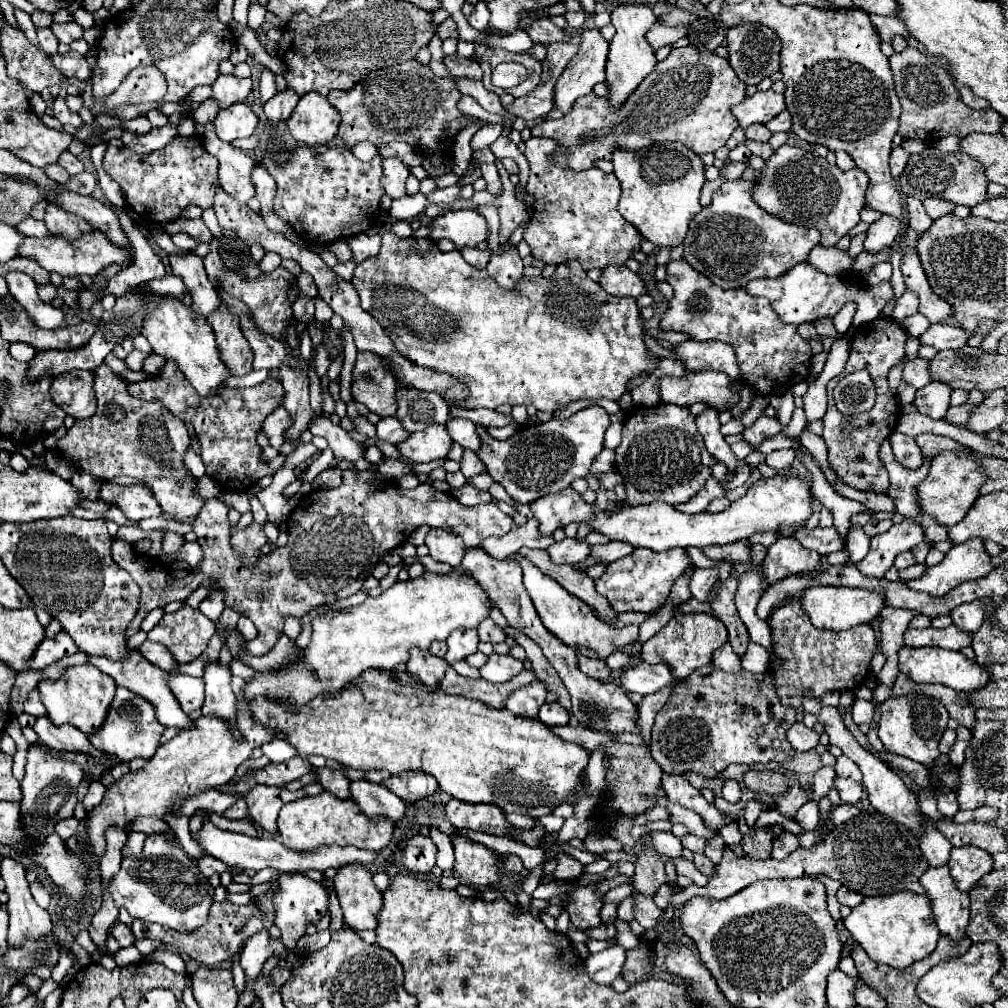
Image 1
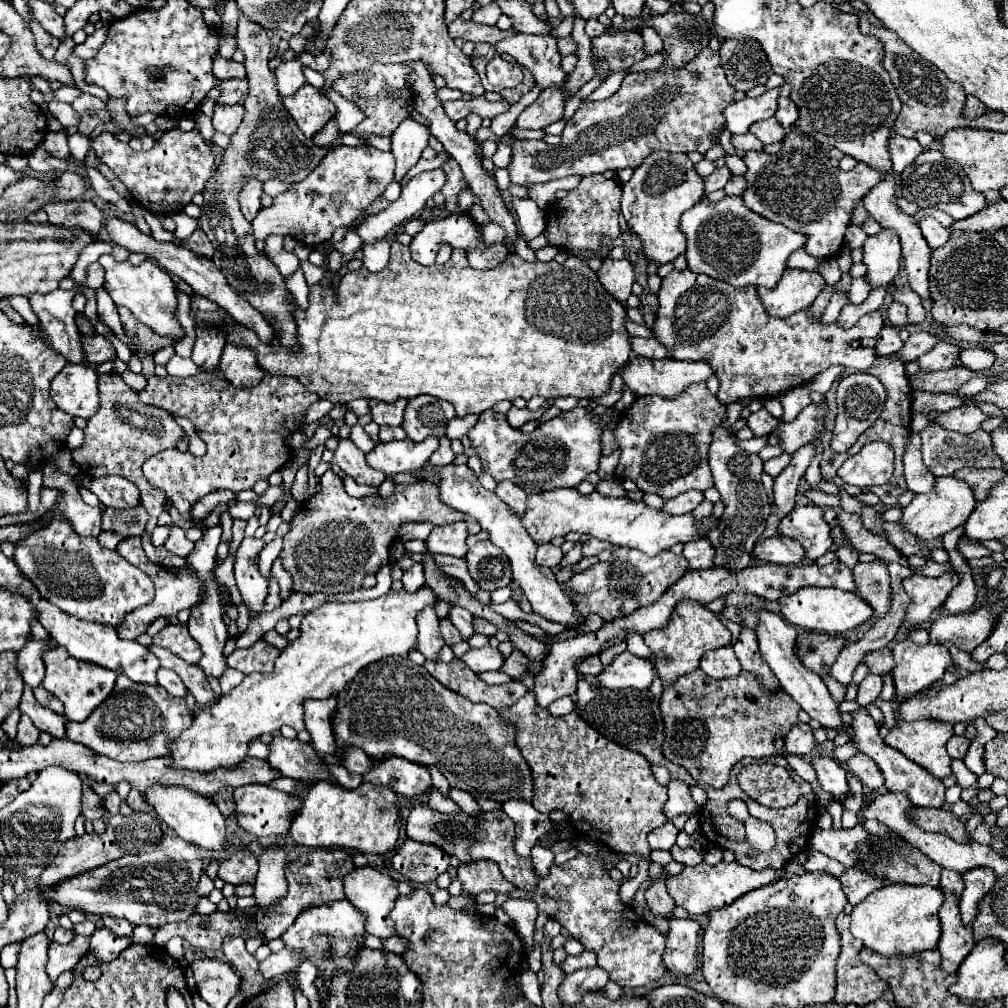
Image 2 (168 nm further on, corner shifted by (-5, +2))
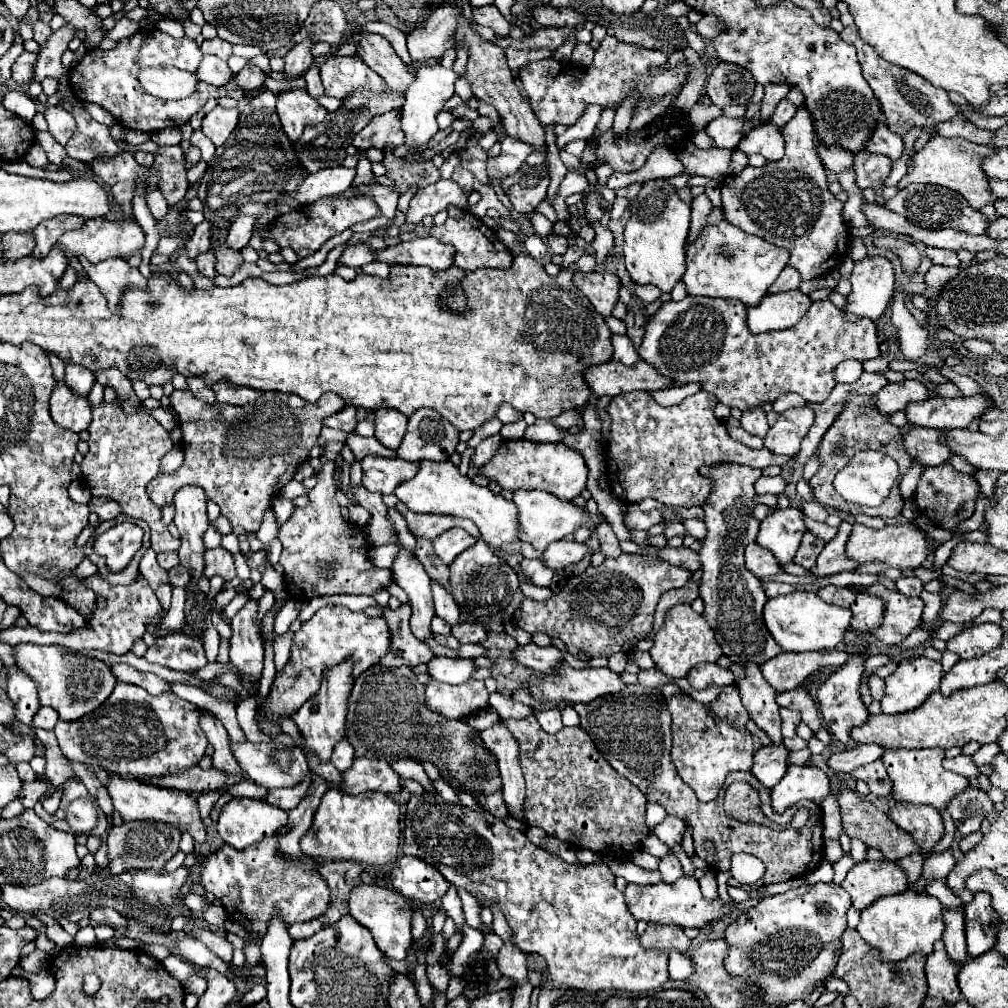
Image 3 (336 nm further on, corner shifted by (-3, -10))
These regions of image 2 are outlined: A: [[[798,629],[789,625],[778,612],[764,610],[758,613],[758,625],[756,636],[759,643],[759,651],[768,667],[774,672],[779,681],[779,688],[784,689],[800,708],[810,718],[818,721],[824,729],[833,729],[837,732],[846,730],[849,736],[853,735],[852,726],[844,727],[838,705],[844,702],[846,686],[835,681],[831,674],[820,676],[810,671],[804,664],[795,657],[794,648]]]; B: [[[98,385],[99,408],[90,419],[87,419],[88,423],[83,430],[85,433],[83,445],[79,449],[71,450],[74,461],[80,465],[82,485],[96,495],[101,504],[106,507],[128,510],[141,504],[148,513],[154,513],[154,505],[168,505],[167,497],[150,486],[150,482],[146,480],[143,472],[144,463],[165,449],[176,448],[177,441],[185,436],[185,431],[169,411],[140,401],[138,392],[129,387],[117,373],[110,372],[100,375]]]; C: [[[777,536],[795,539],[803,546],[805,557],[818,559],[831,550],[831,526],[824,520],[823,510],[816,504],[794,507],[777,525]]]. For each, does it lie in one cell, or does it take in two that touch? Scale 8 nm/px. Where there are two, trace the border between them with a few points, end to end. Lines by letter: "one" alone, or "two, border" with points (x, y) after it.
A: two, border (821, 676), (820, 678), (829, 696), (838, 704)
B: two, border (82, 476), (99, 477), (111, 474), (123, 476), (136, 486), (140, 495), (140, 503)
C: one

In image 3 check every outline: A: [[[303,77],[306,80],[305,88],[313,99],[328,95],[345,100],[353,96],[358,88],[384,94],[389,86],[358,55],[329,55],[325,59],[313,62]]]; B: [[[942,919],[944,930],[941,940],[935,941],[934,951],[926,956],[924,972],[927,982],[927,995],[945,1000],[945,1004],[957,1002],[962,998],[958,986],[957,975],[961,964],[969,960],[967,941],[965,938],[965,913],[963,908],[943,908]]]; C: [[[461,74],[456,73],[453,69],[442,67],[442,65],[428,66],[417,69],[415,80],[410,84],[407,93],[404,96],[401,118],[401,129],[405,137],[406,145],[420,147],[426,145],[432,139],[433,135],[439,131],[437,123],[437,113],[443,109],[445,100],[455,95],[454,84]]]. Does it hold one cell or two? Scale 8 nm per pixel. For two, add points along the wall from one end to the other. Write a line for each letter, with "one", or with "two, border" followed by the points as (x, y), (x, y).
A: two, border (319, 61), (318, 75), (325, 94)
B: two, border (941, 939), (947, 953), (960, 964)
C: one

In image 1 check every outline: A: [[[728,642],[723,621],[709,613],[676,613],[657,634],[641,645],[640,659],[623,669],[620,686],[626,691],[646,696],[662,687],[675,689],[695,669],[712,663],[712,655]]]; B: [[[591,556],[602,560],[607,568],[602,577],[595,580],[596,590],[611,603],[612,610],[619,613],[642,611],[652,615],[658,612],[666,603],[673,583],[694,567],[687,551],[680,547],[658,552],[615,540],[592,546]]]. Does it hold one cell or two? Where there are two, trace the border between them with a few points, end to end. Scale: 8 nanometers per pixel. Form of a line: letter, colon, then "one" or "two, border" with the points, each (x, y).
A: two, border (640, 659), (650, 663), (663, 662), (676, 677), (683, 680)
B: two, border (636, 548), (621, 558), (616, 558), (605, 564)

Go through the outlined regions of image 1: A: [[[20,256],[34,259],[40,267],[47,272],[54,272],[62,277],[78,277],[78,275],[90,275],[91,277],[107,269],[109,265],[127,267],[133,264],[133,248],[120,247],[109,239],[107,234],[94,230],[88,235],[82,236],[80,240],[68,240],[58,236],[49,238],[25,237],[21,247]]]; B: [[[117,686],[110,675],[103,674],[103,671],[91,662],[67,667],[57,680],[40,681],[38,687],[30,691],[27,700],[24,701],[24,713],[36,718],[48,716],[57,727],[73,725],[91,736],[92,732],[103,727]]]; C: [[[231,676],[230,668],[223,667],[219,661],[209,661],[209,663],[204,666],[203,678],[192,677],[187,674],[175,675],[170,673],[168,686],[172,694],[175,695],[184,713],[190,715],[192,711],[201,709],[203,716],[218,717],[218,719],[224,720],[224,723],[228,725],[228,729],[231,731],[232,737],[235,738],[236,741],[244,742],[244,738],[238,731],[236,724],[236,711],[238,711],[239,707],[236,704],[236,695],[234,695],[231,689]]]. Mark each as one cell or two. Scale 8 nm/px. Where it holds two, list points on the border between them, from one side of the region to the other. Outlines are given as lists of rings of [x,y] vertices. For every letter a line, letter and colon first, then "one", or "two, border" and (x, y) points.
A: one
B: two, border (36, 687), (40, 701), (48, 715)
C: two, border (203, 678), (204, 699), (201, 708)

